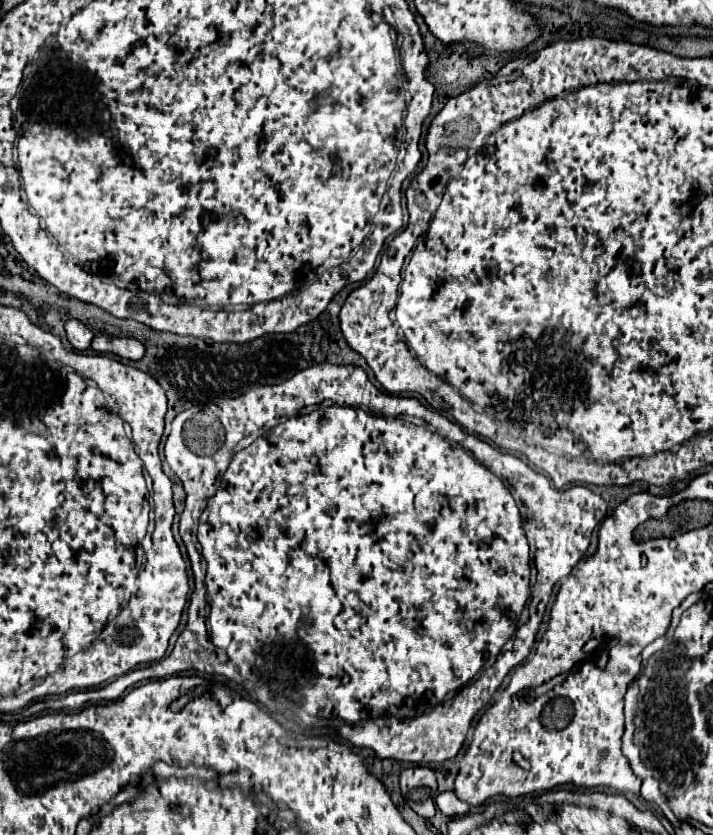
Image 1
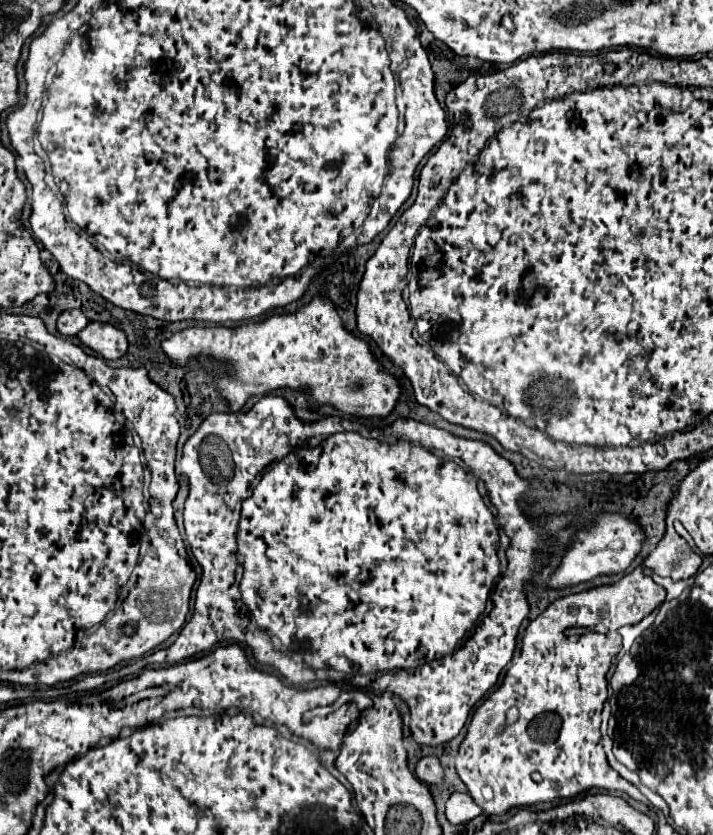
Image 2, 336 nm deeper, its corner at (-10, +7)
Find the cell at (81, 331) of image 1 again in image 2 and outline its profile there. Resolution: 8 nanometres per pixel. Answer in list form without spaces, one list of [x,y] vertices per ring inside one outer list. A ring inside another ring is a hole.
[[[67,310],[57,320],[57,332],[63,336],[75,336],[87,324],[89,324],[89,320],[85,318],[85,314],[81,310]]]

